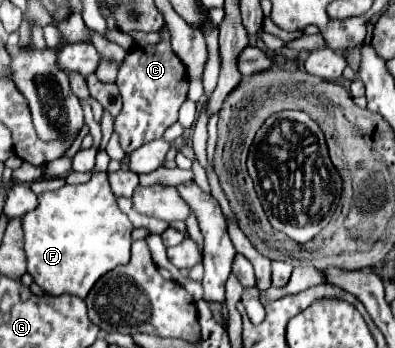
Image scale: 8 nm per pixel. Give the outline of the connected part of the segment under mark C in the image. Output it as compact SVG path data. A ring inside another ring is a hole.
M166 27L158 31L162 41L158 45L134 47L128 51L124 63L118 69L116 85L124 99L120 115L114 119L114 129L120 135L120 145L126 153L140 149L142 145L160 139L166 127L178 119L178 109L186 101L188 93L188 75L184 63L176 57L170 47L170 35Z

